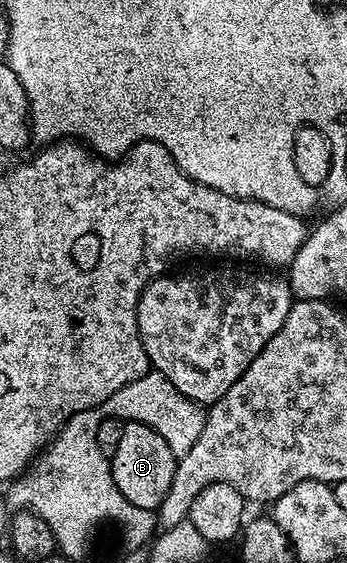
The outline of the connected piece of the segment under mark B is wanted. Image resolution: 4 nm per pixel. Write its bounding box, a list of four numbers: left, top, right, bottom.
[111,421,179,510]

